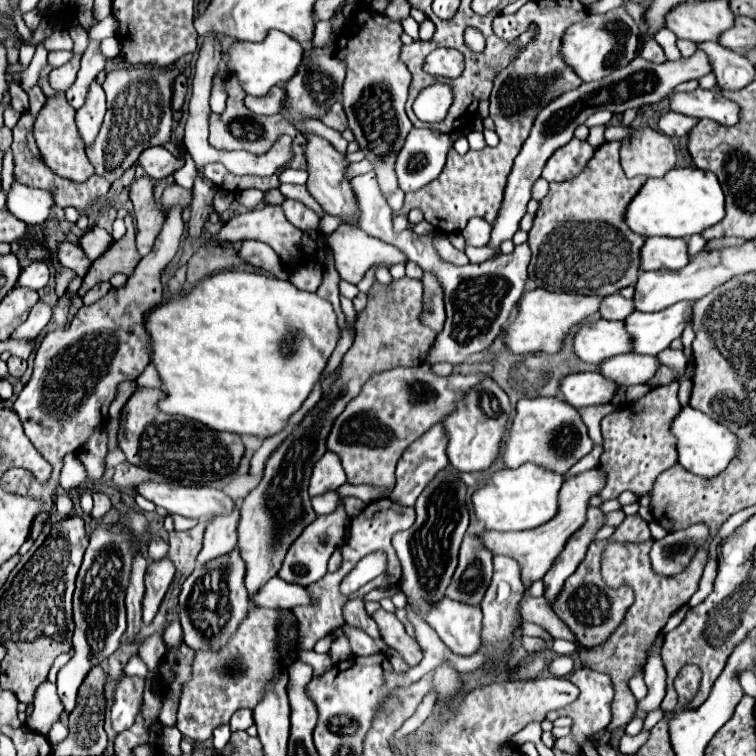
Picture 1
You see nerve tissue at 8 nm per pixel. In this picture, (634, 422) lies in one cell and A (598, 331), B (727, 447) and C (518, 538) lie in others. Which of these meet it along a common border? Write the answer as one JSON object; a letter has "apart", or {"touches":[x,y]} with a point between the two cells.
{"A":"apart","B":{"touches":[674,435]},"C":{"touches":[605,479]}}

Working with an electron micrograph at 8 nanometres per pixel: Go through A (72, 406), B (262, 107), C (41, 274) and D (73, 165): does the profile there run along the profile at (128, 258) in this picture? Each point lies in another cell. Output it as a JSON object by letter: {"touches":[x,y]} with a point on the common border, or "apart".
{"A":{"touches":[135,267]},"B":"apart","C":"apart","D":"apart"}

